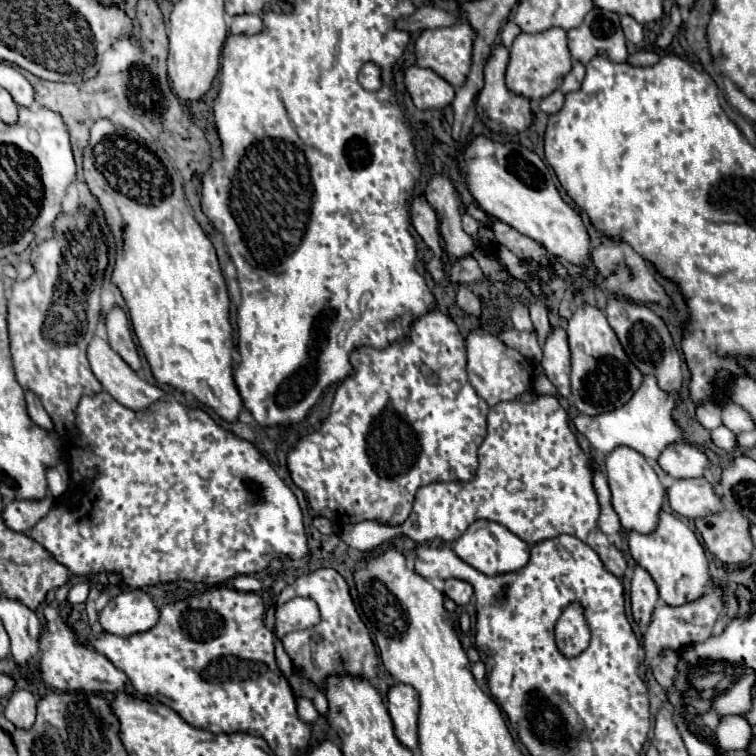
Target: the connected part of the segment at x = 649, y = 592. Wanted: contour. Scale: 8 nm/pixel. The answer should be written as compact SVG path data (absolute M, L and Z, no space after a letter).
M636 566L630 588L630 606L632 606L632 618L640 628L648 626L652 618L652 610L656 608L658 602L660 602L658 588L652 576L642 566Z

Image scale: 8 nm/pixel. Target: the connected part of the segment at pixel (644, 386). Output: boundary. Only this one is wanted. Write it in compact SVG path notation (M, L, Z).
M644 376L640 388L634 392L634 396L618 410L612 410L608 414L598 414L598 416L576 416L574 426L578 432L582 432L594 450L600 450L604 454L610 454L616 446L626 444L632 446L636 452L644 454L646 458L658 458L662 450L670 444L684 444L684 432L674 420L674 408L678 408L678 400L674 394L664 392L656 378Z

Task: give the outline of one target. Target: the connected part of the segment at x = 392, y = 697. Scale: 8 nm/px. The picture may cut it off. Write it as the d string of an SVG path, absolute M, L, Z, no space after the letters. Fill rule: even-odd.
M394 684L388 690L388 712L396 736L410 750L418 748L418 692L408 684Z

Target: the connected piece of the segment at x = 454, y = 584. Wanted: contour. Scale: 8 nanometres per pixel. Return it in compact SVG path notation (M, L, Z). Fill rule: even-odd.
M450 578L450 580L444 582L444 596L450 598L450 600L454 600L458 606L468 604L470 598L472 598L472 594L474 594L472 586L468 582L464 582L464 580Z

